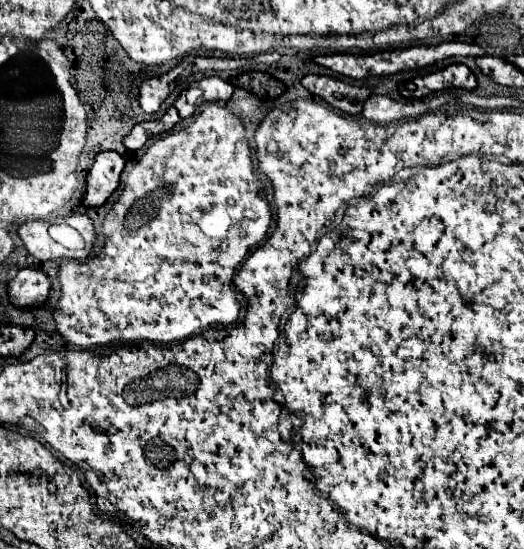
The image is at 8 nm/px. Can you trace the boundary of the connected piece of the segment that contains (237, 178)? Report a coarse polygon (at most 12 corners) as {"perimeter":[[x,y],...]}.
{"perimeter":[[202,106],[127,161],[76,346],[232,324],[272,212],[240,118]]}

